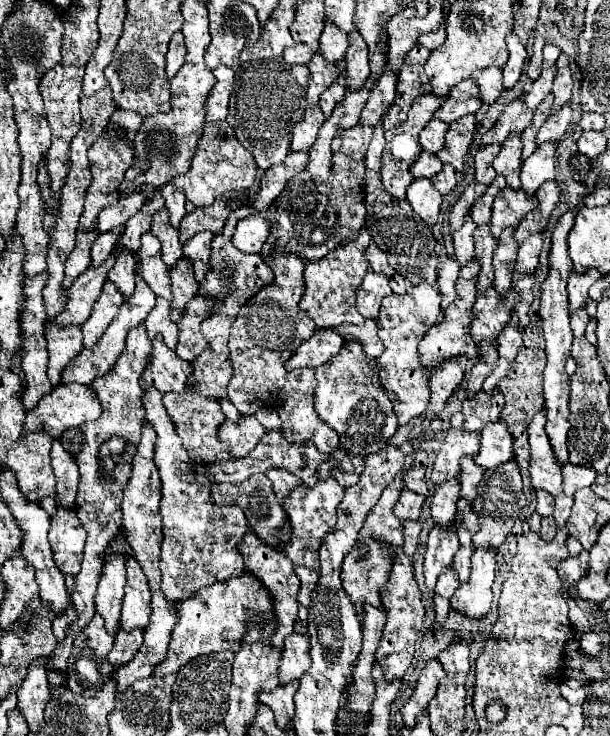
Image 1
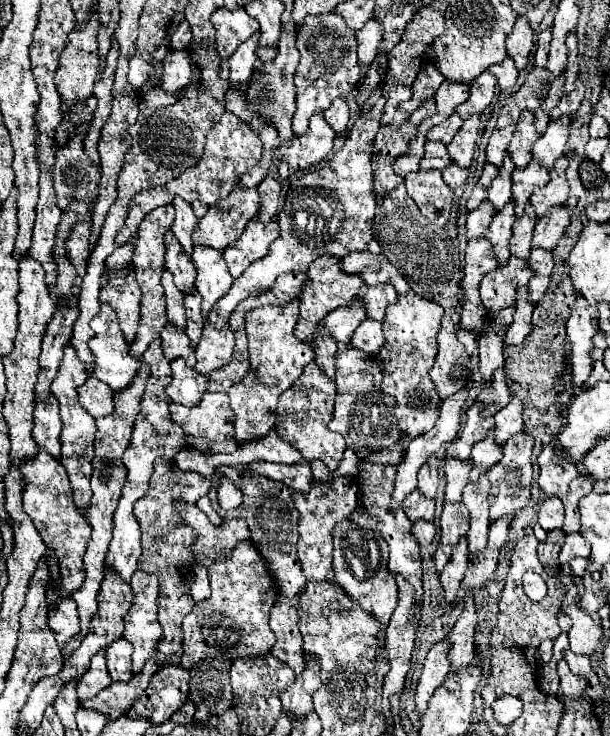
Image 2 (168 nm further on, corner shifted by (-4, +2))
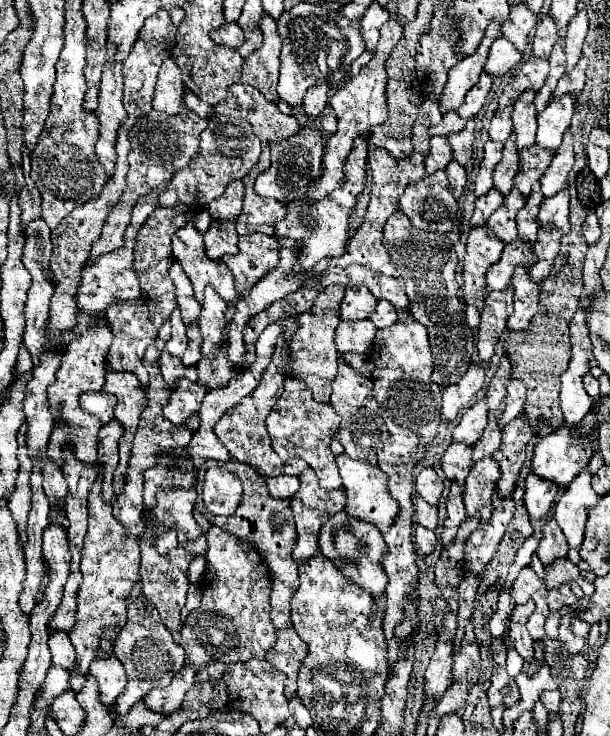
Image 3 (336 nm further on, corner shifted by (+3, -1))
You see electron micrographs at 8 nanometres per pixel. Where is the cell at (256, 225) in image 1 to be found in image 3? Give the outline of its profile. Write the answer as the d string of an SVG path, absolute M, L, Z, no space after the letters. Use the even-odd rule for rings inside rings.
M246 234L238 238L238 254L222 262L230 268L238 294L248 294L254 284L278 264L278 242L268 234Z

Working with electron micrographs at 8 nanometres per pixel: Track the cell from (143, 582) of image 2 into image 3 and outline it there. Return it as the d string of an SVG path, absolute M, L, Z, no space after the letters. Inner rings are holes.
M134 582L130 598L128 598L128 622L120 630L114 642L114 656L122 662L128 684L124 692L118 696L118 714L126 714L136 702L140 702L152 688L168 686L178 670L184 666L184 650L174 642L174 636L162 624L162 618L150 604L150 600L142 594L142 582Z

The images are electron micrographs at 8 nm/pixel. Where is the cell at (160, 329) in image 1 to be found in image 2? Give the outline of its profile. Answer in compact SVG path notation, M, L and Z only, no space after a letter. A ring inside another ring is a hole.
M165 327L165 331L161 331L161 339L163 339L163 355L173 361L177 357L183 357L185 363L189 367L195 367L195 351L189 347L189 337L181 331L177 331L177 327Z

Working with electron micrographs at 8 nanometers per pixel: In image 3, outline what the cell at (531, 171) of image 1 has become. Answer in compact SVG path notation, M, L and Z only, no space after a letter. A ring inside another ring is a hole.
M564 94L556 100L550 100L544 112L538 114L538 132L536 146L542 146L550 152L556 152L562 144L562 136L570 126L570 118L574 112L574 96Z

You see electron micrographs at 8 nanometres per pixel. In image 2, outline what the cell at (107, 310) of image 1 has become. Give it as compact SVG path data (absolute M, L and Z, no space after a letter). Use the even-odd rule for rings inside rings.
M103 305L99 315L91 321L91 329L95 337L89 341L89 349L97 363L93 377L107 383L113 391L123 391L137 375L141 361L129 355L129 345L125 345L113 307Z

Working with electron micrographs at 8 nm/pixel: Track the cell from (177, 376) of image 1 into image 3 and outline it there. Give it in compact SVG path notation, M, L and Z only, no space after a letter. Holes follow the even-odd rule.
M178 378L178 386L172 390L170 400L164 406L166 418L172 424L182 426L188 416L192 416L194 412L200 410L200 404L202 404L202 398L206 392L208 392L206 386L202 388L196 382L190 382L186 378Z

